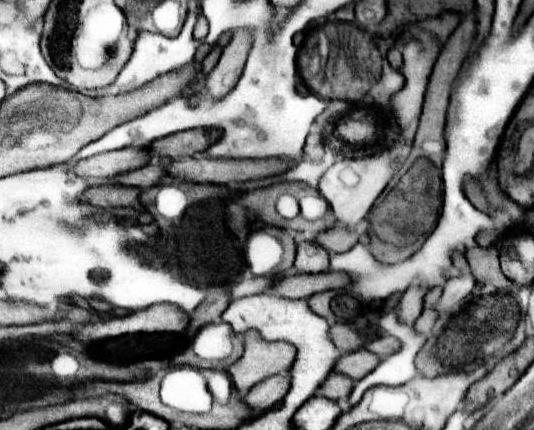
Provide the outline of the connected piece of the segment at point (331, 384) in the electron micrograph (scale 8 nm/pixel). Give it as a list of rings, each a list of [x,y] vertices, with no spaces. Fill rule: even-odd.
[[[330,373],[326,377],[326,381],[322,383],[322,387],[318,389],[318,395],[332,399],[332,401],[340,401],[344,405],[352,391],[352,385],[354,385],[354,381],[350,377],[344,377],[340,373]]]

